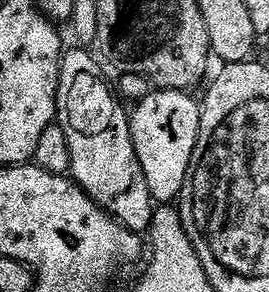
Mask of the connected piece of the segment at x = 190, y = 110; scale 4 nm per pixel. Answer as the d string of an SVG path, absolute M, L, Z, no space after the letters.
M157 89L140 100L131 111L133 144L147 177L147 189L151 189L154 204L169 205L180 196L187 169L191 165L191 153L195 153L195 141L199 137L201 109L192 94L172 89Z

